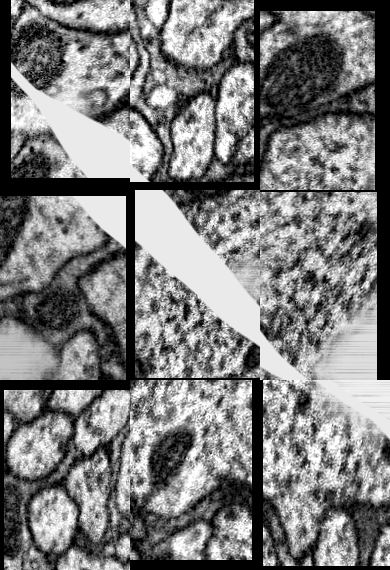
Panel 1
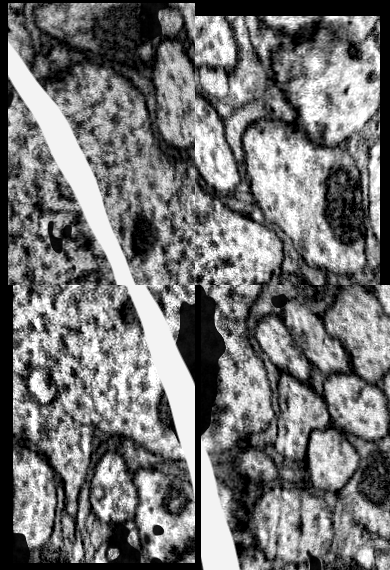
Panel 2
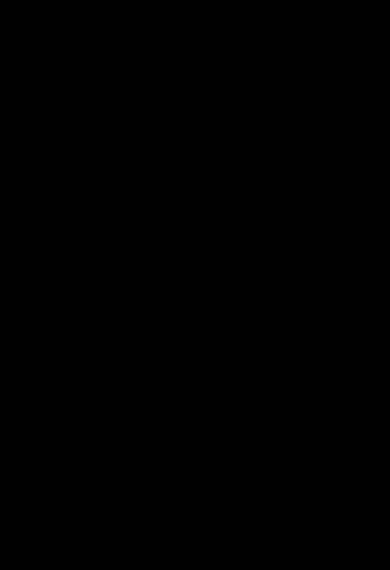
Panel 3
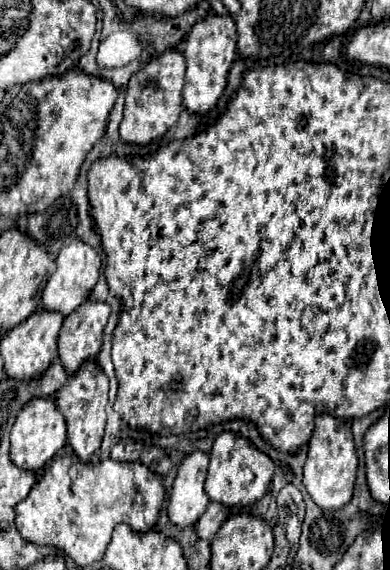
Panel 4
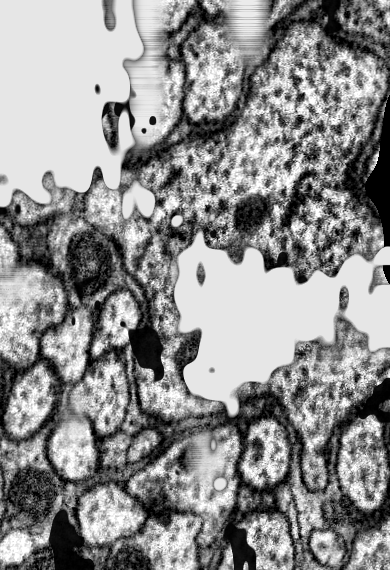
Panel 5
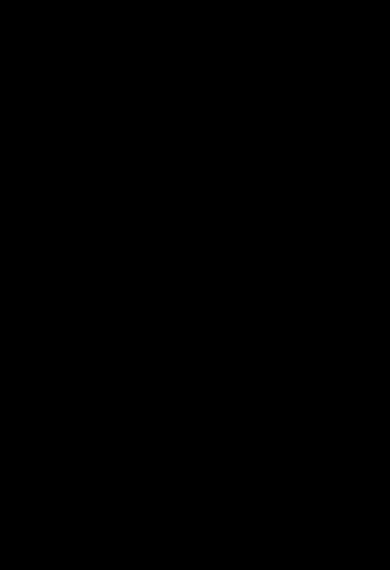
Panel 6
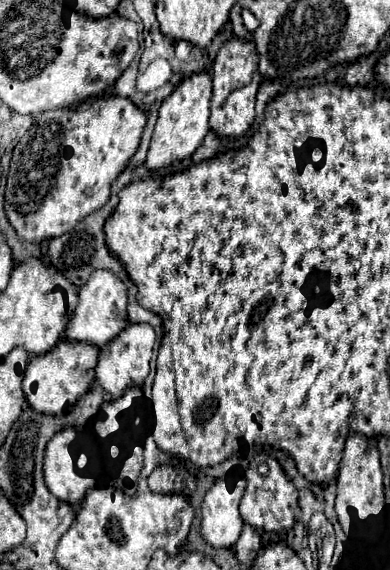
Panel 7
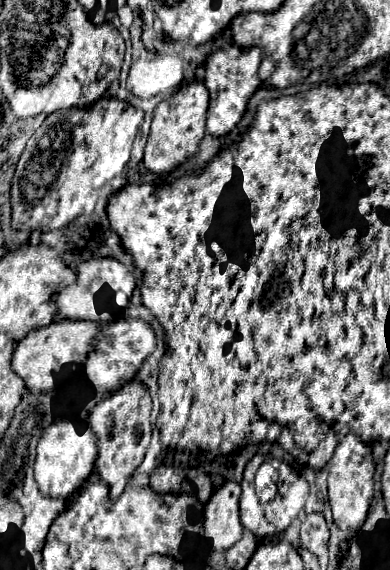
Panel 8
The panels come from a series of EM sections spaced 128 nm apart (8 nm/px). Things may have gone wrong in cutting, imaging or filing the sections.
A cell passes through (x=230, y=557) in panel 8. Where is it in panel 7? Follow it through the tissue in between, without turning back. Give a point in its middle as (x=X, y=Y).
(x=246, y=550)

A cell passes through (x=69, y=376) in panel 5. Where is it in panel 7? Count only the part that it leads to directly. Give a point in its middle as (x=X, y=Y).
(x=103, y=311)

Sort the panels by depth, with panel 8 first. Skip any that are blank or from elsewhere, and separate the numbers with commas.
8, 4, 7, 1, 2, 5

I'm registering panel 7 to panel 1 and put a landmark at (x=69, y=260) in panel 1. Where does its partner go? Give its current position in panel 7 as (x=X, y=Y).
(x=90, y=210)

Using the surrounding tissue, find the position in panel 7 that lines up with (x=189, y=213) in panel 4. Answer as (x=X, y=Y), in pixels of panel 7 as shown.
(x=217, y=230)

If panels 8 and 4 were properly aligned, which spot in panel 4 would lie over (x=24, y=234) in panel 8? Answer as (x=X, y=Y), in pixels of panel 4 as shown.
(x=9, y=212)

